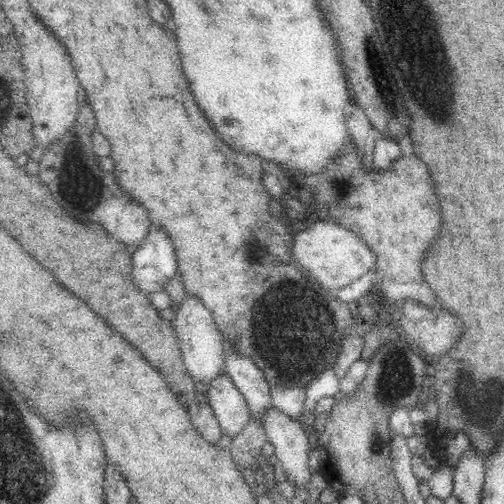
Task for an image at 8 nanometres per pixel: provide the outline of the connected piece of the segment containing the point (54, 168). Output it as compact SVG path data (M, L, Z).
M86 102L79 106L78 116L70 131L66 131L61 139L51 142L39 161L40 182L45 184L58 205L82 223L102 223L102 227L125 246L133 250L142 244L146 230L150 226L148 212L142 204L134 202L132 196L118 185L112 172L102 169L99 156L93 149L90 134L96 130L96 118L92 106Z

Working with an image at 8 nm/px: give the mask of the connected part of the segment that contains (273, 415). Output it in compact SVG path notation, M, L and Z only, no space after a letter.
M268 407L263 414L263 425L266 440L275 449L278 462L286 472L287 480L299 483L298 486L309 490L311 473L308 466L309 447L308 437L298 419L288 417L278 407Z

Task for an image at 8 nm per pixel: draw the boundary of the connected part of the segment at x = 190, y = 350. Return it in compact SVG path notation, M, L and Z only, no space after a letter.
M186 295L182 303L175 308L175 319L172 321L179 350L183 356L184 366L194 382L204 381L207 386L216 375L226 373L224 362L223 336L216 326L210 310L194 295Z

